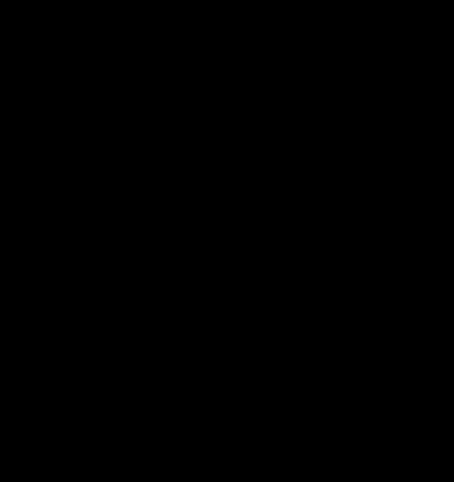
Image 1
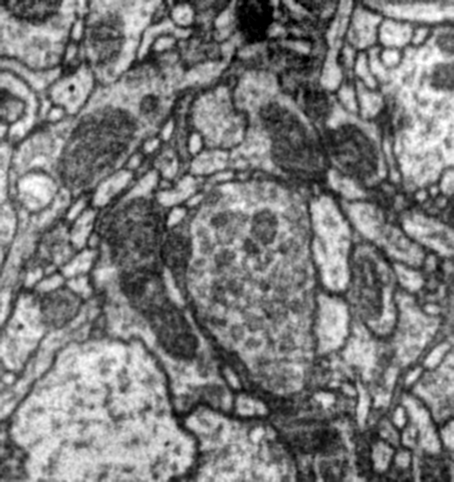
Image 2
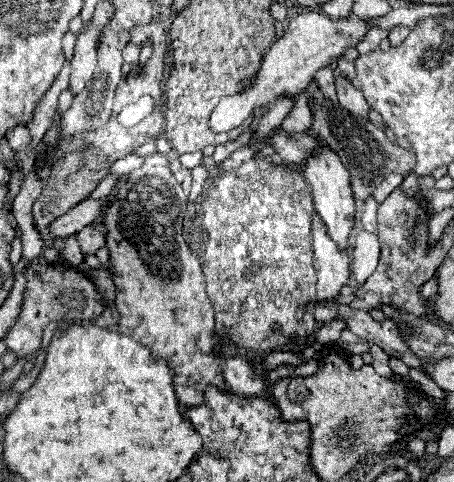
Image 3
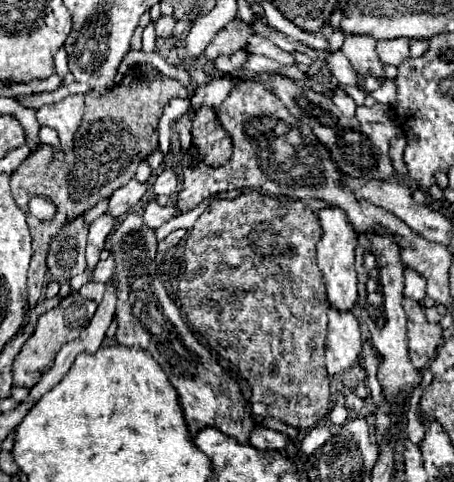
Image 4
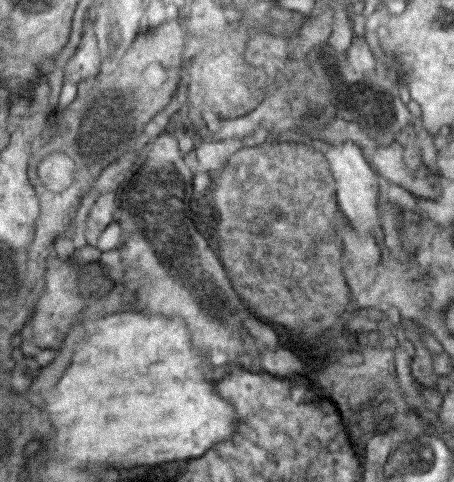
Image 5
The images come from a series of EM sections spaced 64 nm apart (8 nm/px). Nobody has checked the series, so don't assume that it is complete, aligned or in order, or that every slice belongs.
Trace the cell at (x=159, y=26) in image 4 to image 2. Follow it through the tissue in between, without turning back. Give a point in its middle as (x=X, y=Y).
(x=183, y=12)

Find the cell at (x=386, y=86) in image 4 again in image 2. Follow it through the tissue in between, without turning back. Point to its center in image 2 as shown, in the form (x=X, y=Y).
(x=361, y=70)

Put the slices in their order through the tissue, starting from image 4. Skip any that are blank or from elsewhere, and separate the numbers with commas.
4, 2, 5, 3

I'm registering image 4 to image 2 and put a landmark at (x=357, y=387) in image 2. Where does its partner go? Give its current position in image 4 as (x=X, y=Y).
(x=367, y=400)

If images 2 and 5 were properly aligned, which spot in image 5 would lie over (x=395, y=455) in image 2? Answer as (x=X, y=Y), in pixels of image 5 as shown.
(x=444, y=404)

